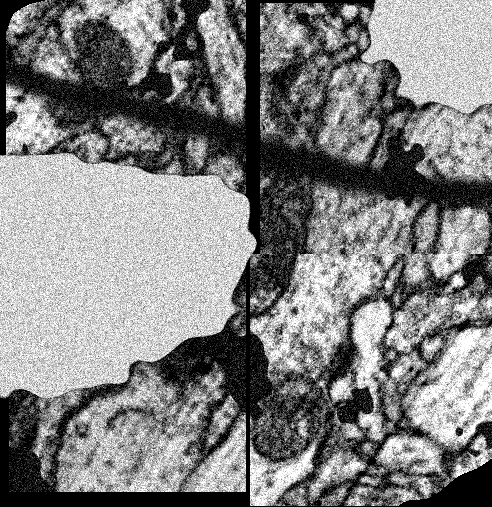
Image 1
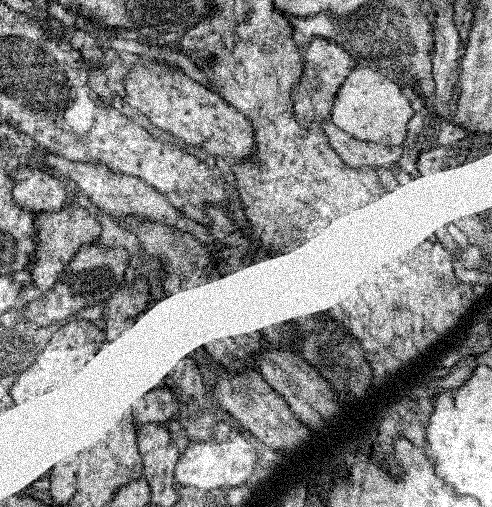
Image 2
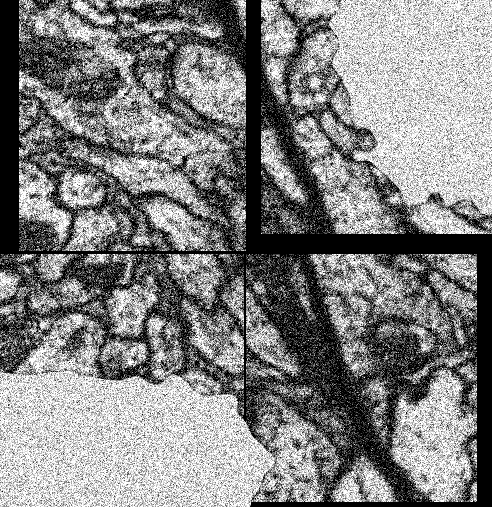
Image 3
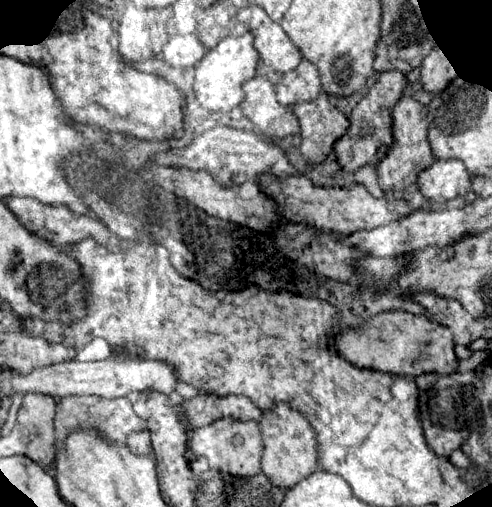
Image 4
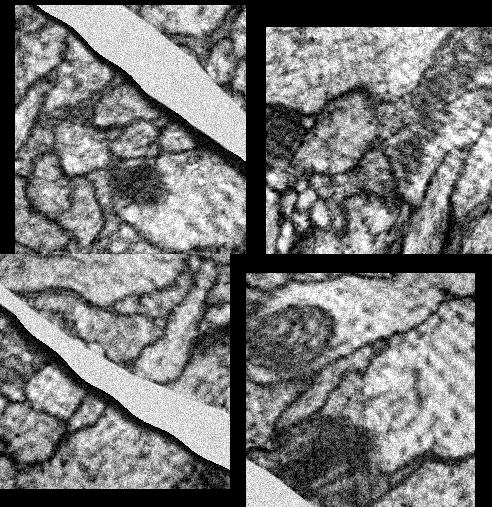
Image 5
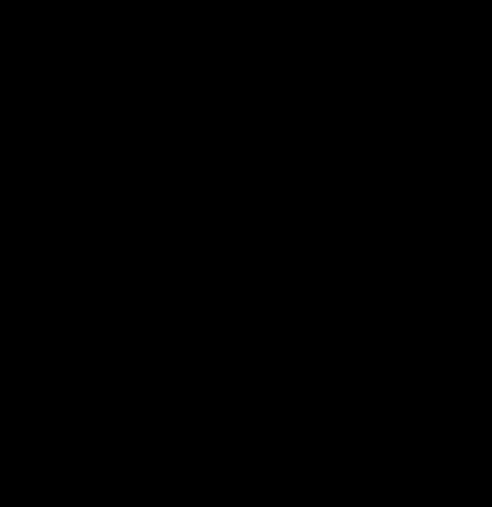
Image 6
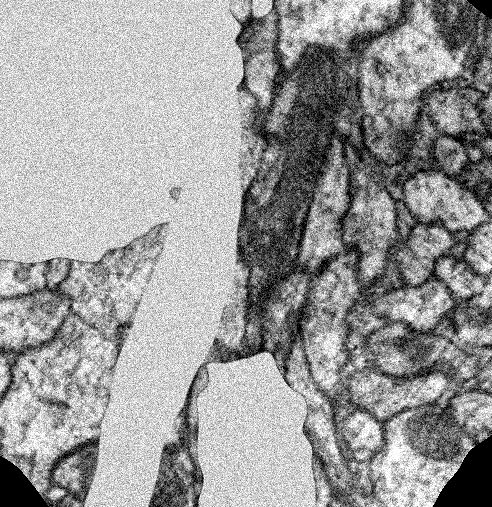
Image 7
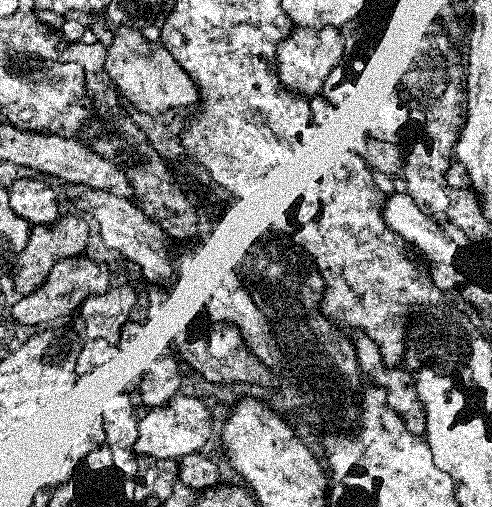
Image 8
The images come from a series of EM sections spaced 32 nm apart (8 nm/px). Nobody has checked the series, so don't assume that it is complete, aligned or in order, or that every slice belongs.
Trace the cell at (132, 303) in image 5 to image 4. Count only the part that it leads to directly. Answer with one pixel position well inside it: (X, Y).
(138, 440)

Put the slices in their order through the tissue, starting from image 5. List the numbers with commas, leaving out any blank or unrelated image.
5, 1, 8, 4, 7, 3, 2

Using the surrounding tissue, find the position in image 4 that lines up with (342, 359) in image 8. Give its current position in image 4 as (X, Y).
(126, 222)

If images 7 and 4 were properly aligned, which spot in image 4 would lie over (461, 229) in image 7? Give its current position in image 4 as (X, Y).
(252, 67)

